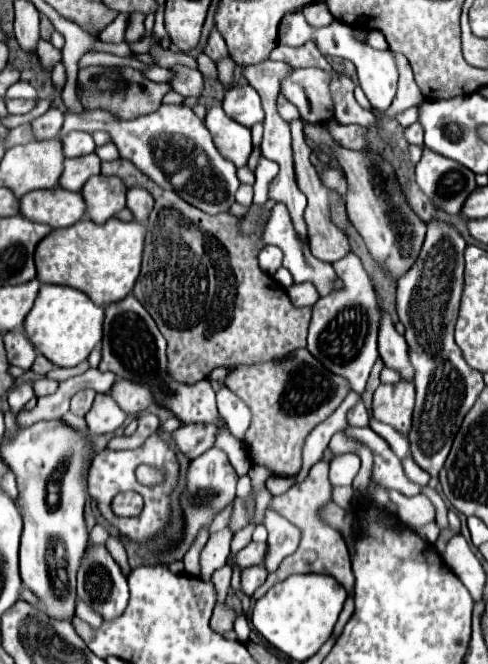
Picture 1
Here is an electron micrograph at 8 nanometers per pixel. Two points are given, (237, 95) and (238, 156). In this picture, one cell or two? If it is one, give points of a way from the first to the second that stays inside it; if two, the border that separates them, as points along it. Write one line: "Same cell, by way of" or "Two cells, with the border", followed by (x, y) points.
Two cells, with the border (221, 104), (223, 111), (225, 111), (225, 113), (231, 119), (234, 119), (235, 121), (237, 121), (237, 123), (240, 123), (241, 125), (250, 128)

